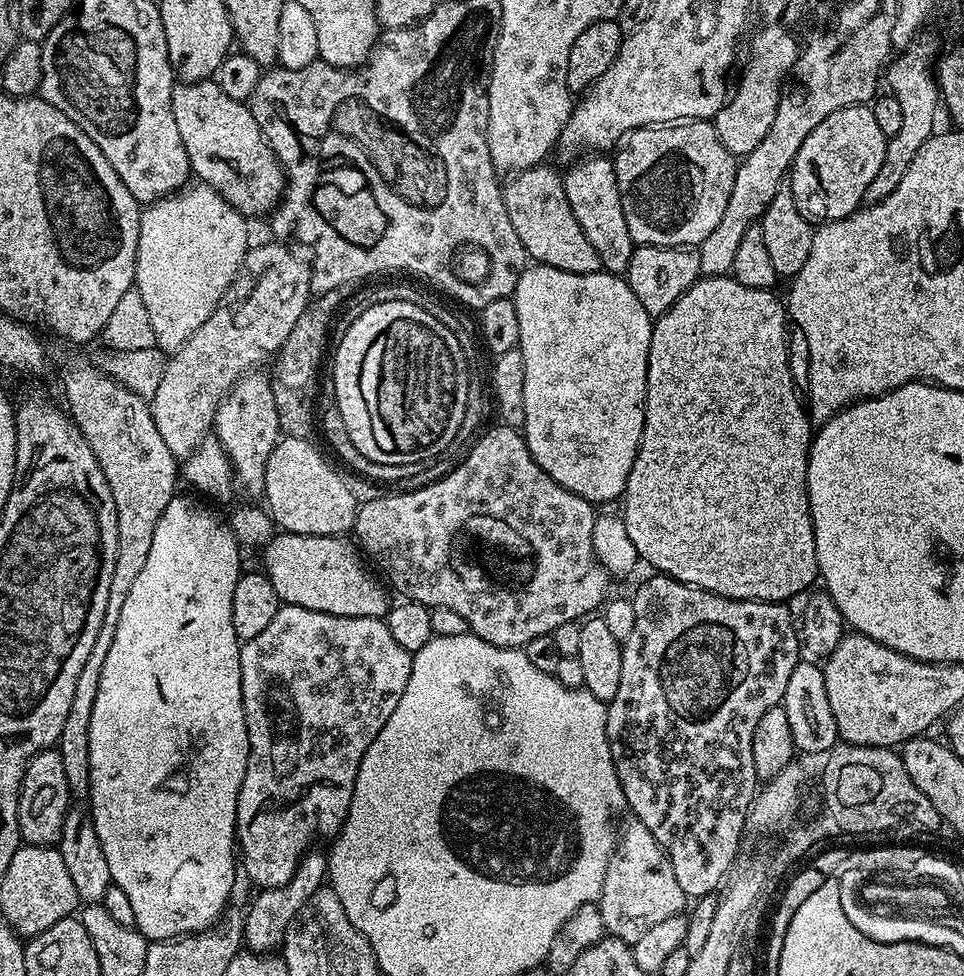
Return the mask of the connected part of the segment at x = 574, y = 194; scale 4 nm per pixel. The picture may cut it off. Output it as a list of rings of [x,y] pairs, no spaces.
[[[588,154],[567,173],[563,173],[566,198],[570,202],[570,210],[574,210],[574,218],[578,218],[578,226],[582,226],[582,234],[590,241],[590,246],[598,250],[600,267],[606,272],[627,273],[632,257],[633,243],[630,230],[626,227],[626,214],[622,214],[622,198],[618,194],[618,178],[616,165],[604,154]]]

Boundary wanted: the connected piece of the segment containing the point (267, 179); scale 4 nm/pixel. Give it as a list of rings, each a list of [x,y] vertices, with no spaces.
[[[215,79],[180,82],[172,90],[172,109],[174,122],[178,122],[178,134],[182,134],[182,146],[186,146],[188,161],[192,167],[191,175],[199,183],[209,184],[234,210],[246,218],[271,213],[280,202],[285,186],[284,171],[274,150],[266,142],[254,114],[243,100],[230,98],[216,84]]]

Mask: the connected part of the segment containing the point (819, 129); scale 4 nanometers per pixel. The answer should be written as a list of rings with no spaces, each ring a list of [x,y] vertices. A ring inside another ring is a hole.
[[[855,104],[834,110],[802,142],[802,150],[794,158],[790,169],[790,183],[794,202],[800,213],[810,222],[827,222],[846,218],[864,204],[866,186],[874,182],[874,174],[886,158],[888,137],[874,123],[868,104]]]

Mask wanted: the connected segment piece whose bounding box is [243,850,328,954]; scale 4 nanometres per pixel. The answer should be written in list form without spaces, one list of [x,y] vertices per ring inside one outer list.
[[[309,851],[300,860],[300,864],[294,870],[290,882],[286,882],[277,888],[266,888],[257,891],[256,901],[249,906],[248,912],[243,913],[244,917],[244,938],[243,943],[251,951],[261,954],[272,954],[277,951],[284,943],[284,935],[298,910],[306,906],[310,894],[314,890],[325,887],[328,875],[328,857],[322,851]]]

